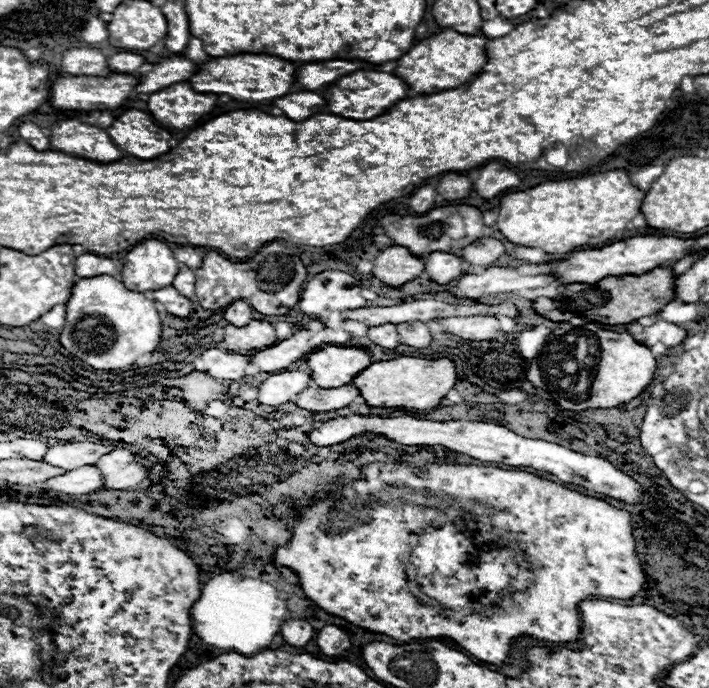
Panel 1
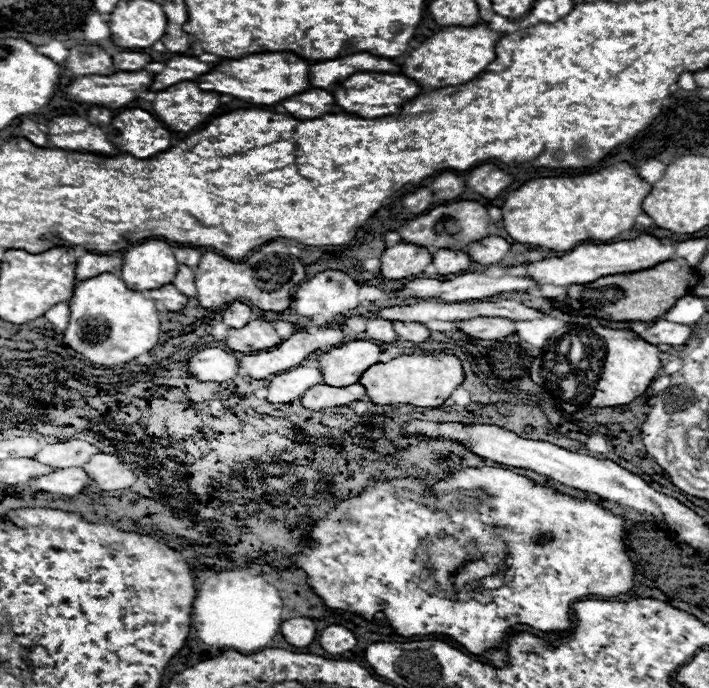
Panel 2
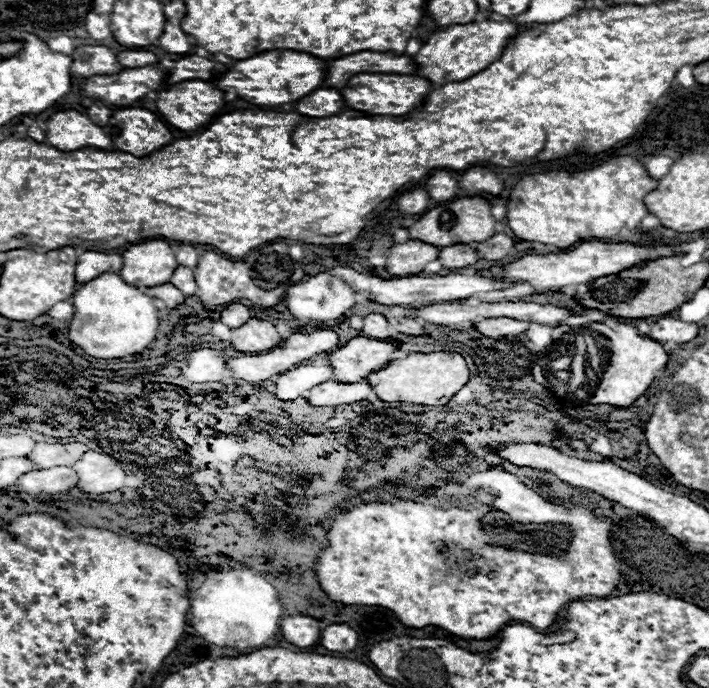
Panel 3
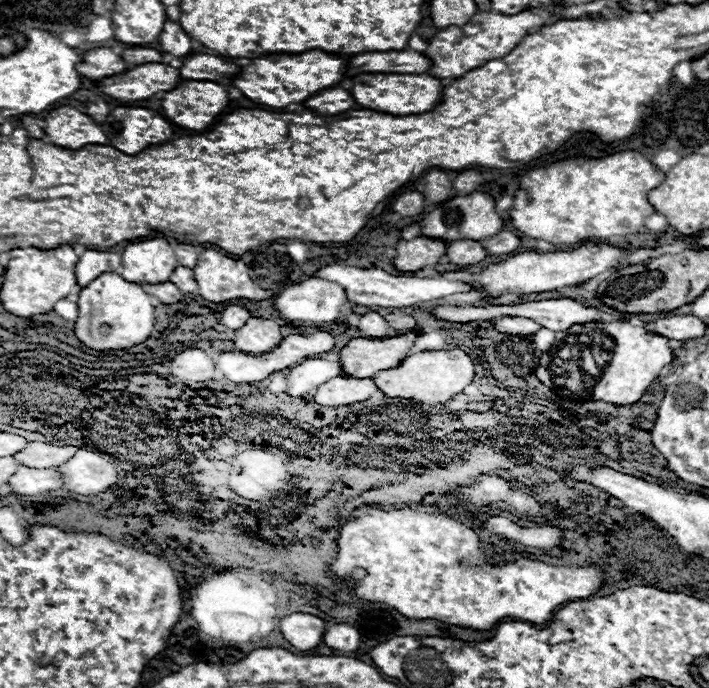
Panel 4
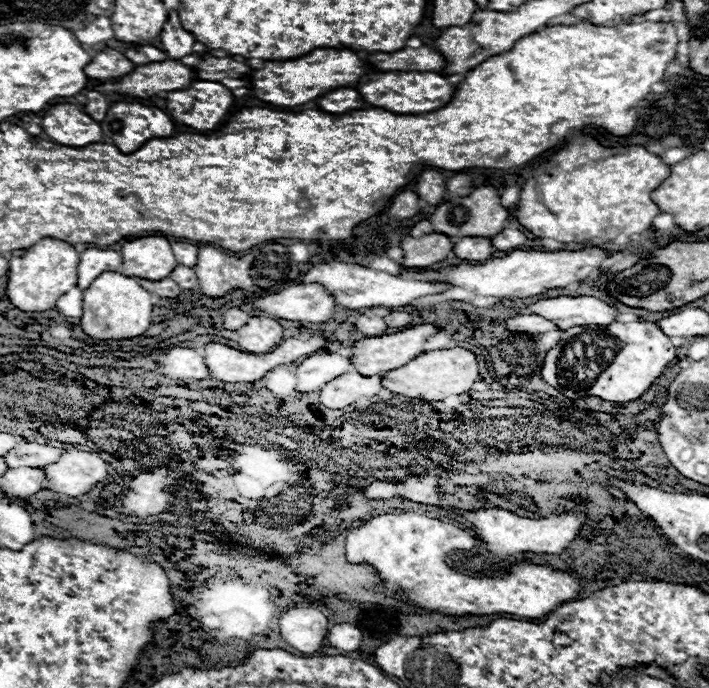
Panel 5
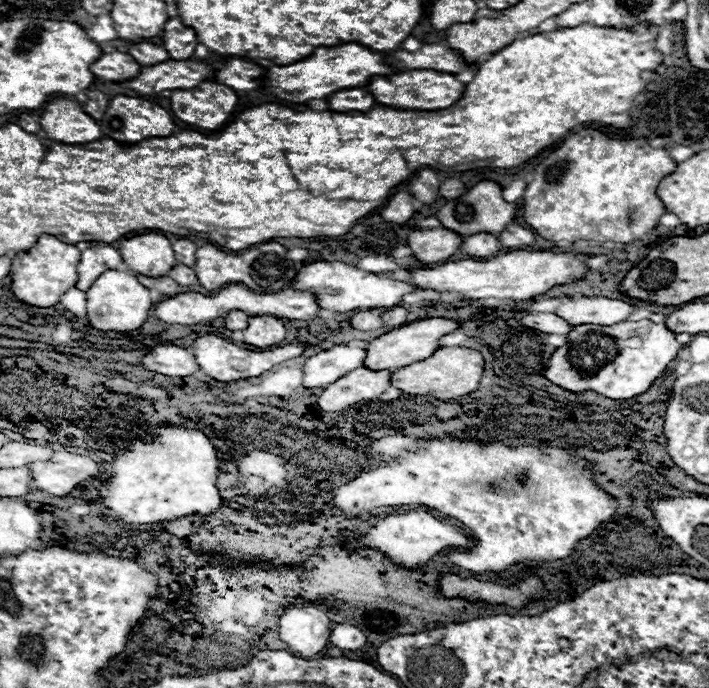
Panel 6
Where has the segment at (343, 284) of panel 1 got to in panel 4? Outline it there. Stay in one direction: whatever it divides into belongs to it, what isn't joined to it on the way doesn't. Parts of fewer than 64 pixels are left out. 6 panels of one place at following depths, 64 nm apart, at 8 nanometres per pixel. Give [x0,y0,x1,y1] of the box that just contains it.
[274,278,348,322]

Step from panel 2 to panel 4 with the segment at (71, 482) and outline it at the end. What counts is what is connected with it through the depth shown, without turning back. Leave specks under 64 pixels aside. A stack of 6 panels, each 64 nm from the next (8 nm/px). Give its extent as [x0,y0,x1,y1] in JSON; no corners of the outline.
[10,466,62,496]

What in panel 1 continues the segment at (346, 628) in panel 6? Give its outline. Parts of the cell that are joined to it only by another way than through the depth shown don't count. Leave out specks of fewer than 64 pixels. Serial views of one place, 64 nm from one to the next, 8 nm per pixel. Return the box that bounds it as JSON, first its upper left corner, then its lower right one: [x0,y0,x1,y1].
[316,626,350,656]

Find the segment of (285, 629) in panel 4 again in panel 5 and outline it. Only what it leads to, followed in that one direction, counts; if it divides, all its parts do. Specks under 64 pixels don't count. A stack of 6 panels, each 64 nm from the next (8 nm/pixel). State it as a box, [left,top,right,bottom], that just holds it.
[280,608,328,652]

